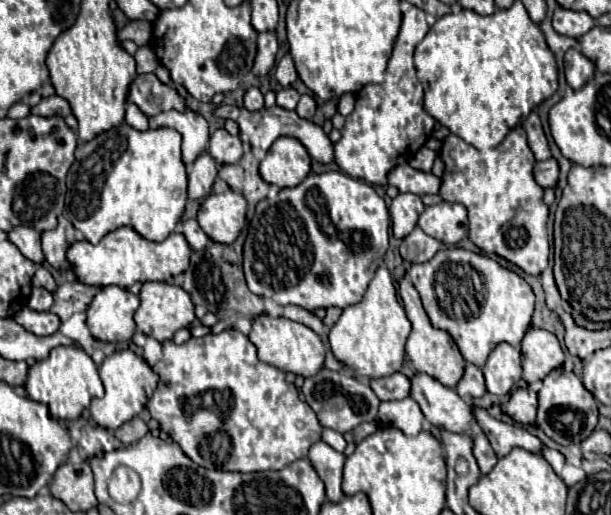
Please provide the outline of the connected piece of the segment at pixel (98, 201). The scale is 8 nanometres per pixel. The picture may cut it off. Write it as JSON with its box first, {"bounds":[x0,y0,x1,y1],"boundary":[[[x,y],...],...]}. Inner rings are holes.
{"bounds":[64,124,186,244],"boundary":[[[128,124],[98,134],[94,140],[76,148],[76,162],[66,180],[66,210],[64,216],[90,244],[102,240],[108,232],[130,226],[142,238],[162,242],[178,224],[186,206],[186,166],[180,158],[182,136],[176,130],[146,130],[138,132]]]}

